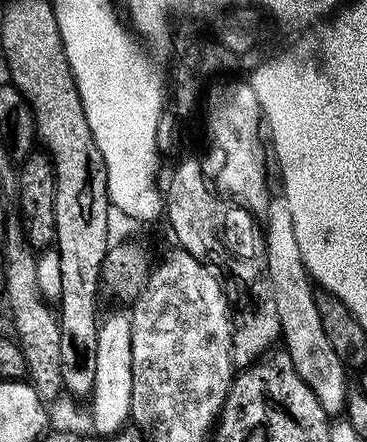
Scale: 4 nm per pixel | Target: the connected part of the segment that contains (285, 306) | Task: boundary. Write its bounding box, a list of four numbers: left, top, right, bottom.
[261,222,349,414]

